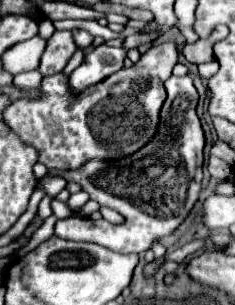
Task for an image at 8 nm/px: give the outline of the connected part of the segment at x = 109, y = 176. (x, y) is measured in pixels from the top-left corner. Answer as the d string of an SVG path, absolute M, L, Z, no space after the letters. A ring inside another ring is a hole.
M171 76L165 82L167 100L161 108L157 136L133 156L119 160L91 160L77 170L49 170L49 176L61 176L81 184L85 192L99 204L113 206L125 222L109 224L107 220L91 218L65 218L57 220L57 236L77 242L95 242L119 254L147 252L153 242L171 236L193 210L201 184L195 180L197 169L203 164L205 136L197 116L199 94L189 76Z

